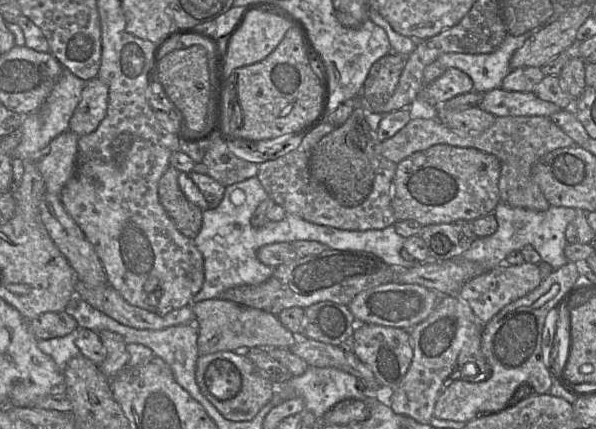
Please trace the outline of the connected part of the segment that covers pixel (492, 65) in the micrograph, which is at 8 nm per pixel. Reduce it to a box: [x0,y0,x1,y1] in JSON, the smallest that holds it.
[437,28,540,93]

